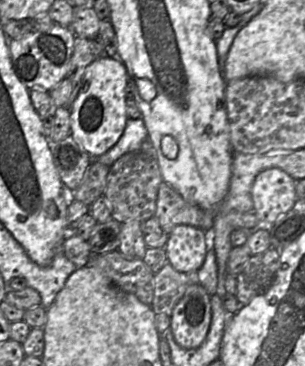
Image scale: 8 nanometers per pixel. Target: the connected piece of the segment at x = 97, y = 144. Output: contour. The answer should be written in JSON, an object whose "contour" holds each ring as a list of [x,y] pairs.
{"contour":[[[98,57],[87,67],[79,93],[70,106],[70,134],[94,159],[112,148],[124,132],[129,118],[126,113],[127,81],[127,68],[118,57]]]}

